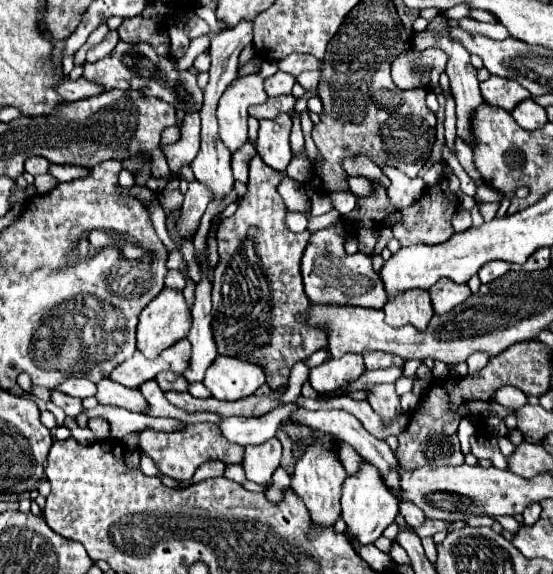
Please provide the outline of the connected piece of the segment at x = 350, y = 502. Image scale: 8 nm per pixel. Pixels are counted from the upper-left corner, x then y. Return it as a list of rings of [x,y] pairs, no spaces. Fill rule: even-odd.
[[[360,463],[354,475],[348,475],[342,485],[342,517],[346,521],[346,529],[360,543],[374,543],[382,531],[394,521],[398,513],[396,497],[386,489],[382,475],[370,463]]]

